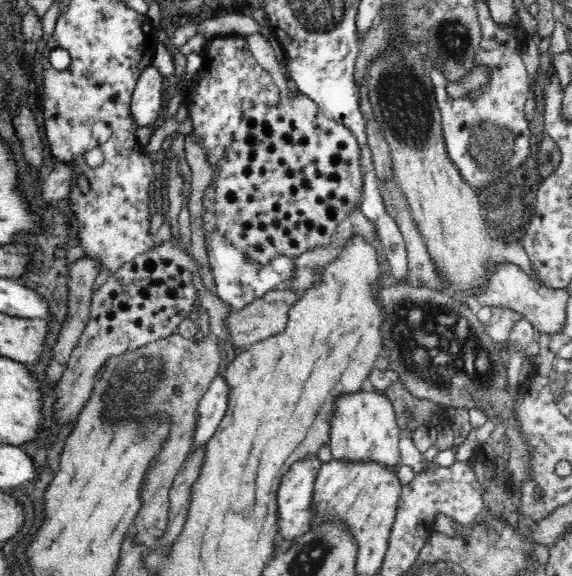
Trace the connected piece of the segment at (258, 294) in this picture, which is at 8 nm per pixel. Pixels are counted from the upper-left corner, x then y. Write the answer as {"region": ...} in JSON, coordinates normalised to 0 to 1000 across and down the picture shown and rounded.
{"region":[[[381,401],[360,405],[358,410],[364,436],[364,455],[367,470],[374,479],[374,493],[381,516],[411,538],[423,538],[427,531],[458,519],[470,505],[479,505],[498,497],[512,486],[514,465],[512,451],[500,444],[486,444],[476,457],[458,462],[451,457],[437,457],[434,446],[409,425],[395,422],[395,415]]]}

